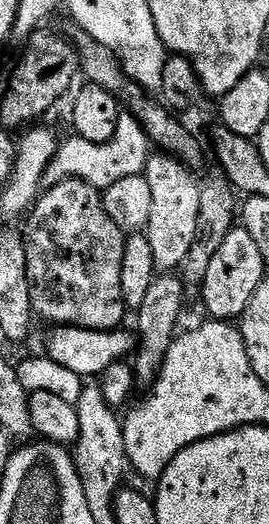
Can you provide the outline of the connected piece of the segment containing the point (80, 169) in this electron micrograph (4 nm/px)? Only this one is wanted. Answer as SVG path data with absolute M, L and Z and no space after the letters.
M126 112L118 119L118 127L114 138L108 142L94 142L77 136L70 137L59 145L53 160L49 162L42 177L43 189L50 189L66 179L78 178L94 187L105 190L116 180L124 180L124 176L136 176L146 169L146 161L152 153L152 143L147 138L144 128L133 114Z

